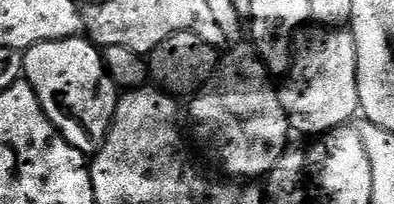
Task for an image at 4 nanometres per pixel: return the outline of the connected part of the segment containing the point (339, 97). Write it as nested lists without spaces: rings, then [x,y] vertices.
[[[306,26],[293,37],[290,69],[278,88],[280,106],[295,133],[323,136],[359,115],[356,86],[356,42],[348,30]]]

